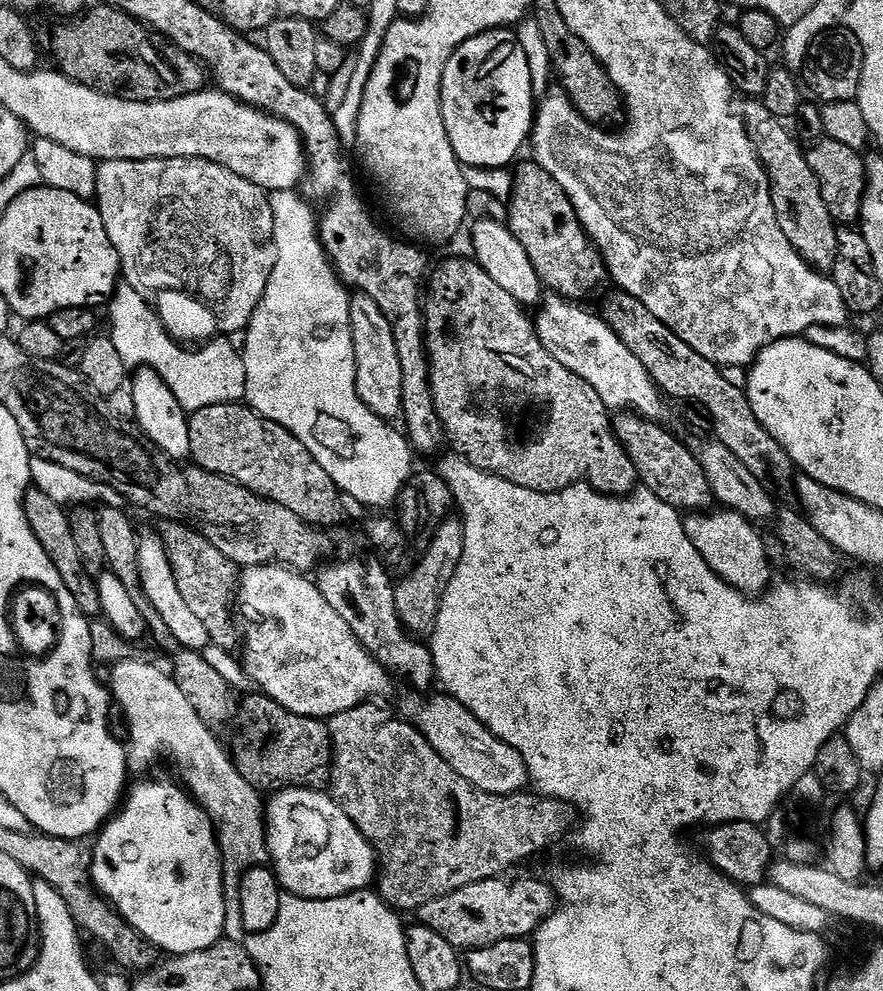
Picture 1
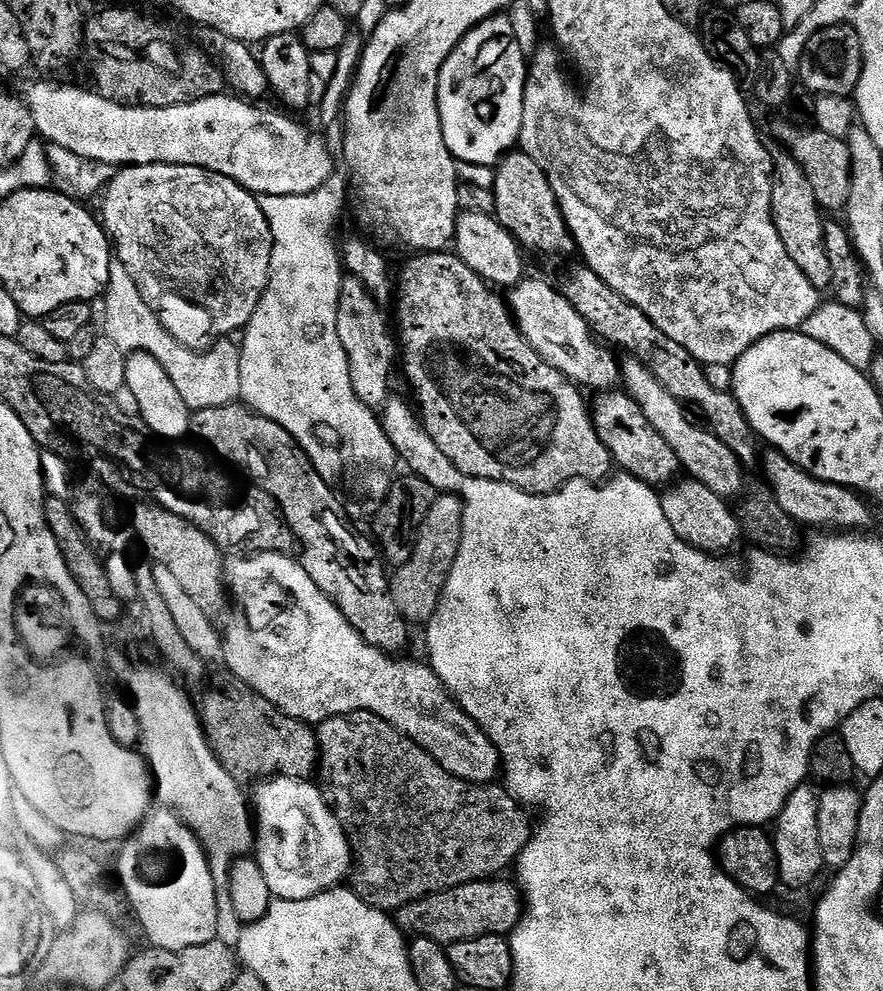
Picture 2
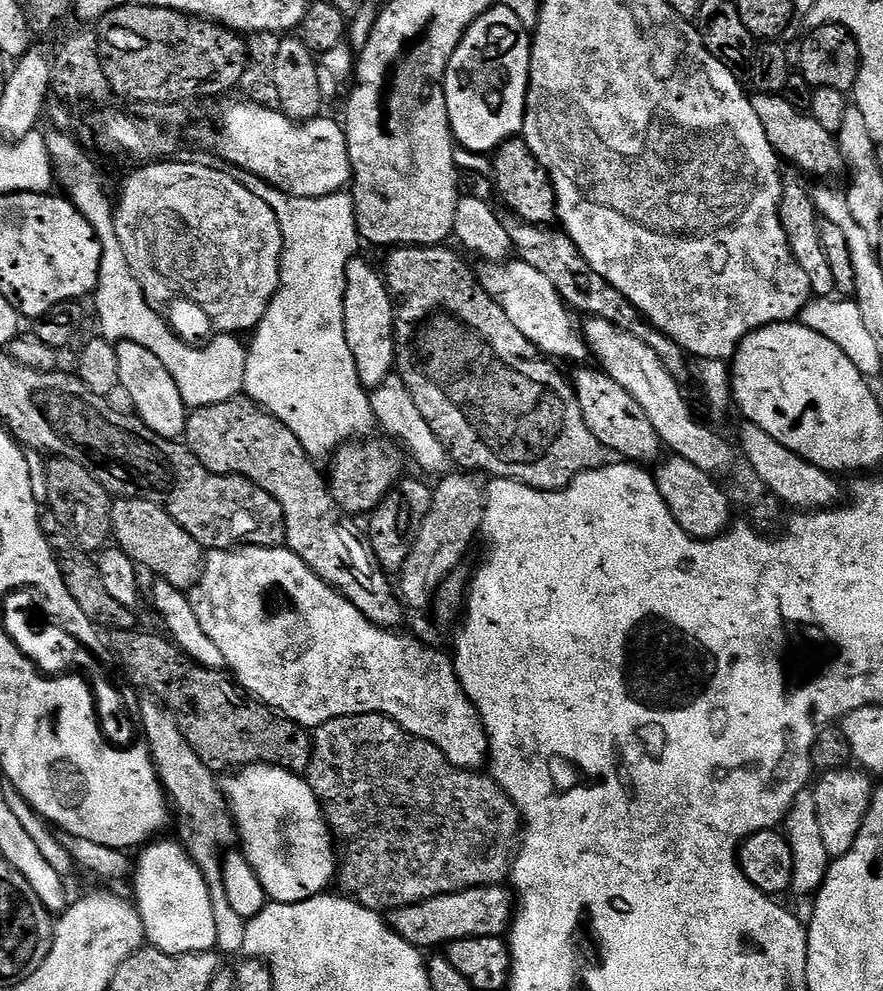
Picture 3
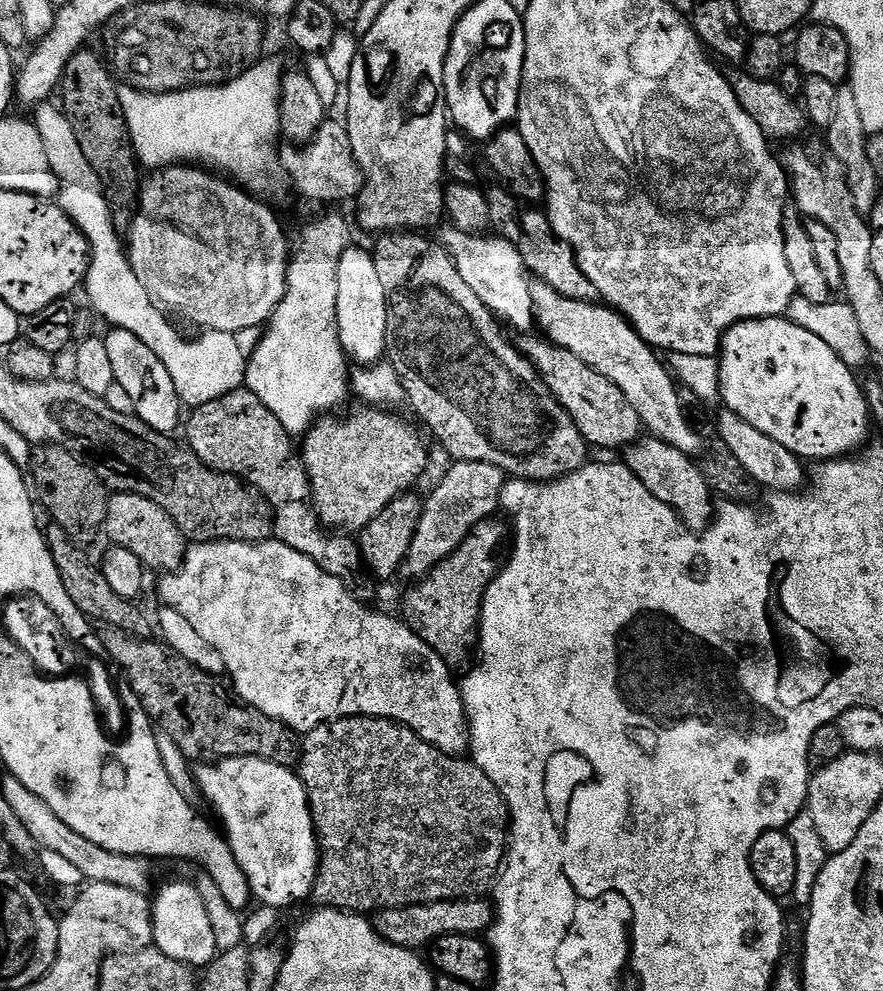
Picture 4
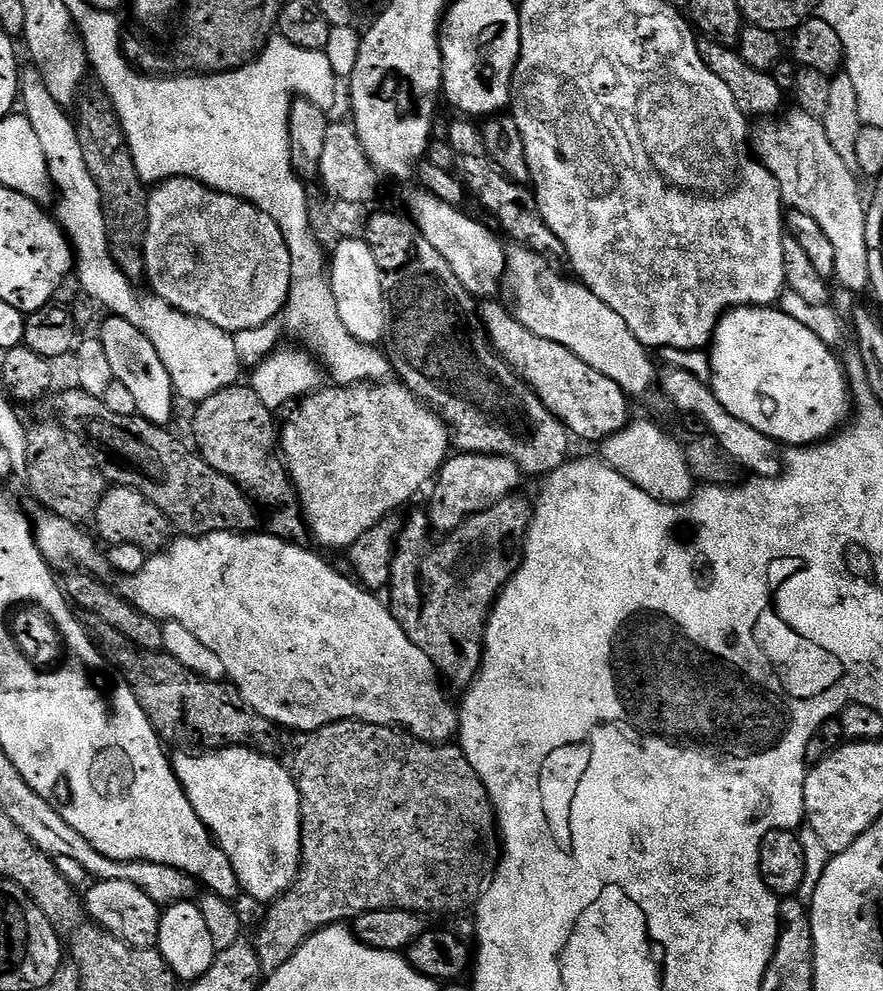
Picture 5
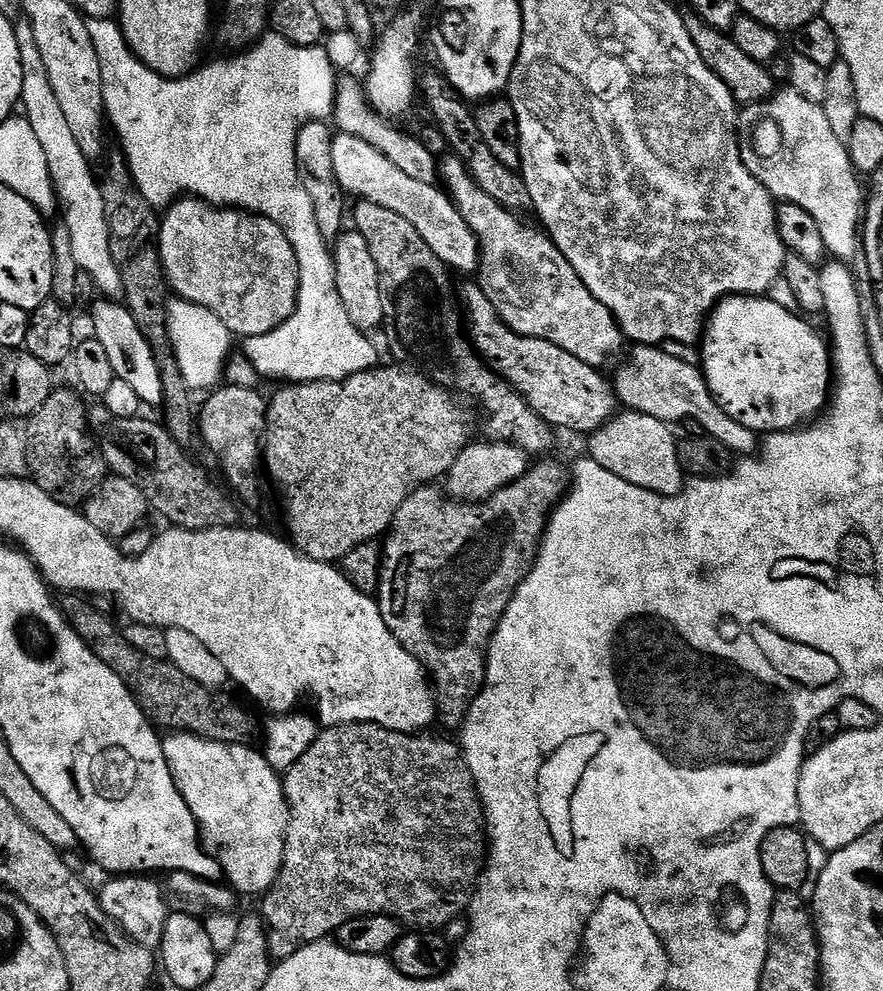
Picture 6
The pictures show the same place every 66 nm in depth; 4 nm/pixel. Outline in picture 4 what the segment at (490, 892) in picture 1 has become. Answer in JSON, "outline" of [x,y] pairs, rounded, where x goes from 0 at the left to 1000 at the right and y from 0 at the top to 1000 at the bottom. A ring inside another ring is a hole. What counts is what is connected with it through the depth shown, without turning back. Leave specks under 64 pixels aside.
{"outline":[[[548,906],[529,908],[506,908],[490,912],[470,912],[454,916],[435,916],[431,920],[420,921],[421,937],[437,951],[459,959],[465,957],[484,958],[493,949],[510,942],[537,945],[552,941],[557,935],[559,916]]]}

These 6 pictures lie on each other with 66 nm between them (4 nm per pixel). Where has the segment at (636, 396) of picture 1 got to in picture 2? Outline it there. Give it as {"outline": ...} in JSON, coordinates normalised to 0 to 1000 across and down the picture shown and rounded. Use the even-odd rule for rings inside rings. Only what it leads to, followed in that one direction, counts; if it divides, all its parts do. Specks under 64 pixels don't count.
{"outline":[[[595,281],[579,292],[578,314],[596,345],[600,345],[617,365],[644,383],[663,393],[674,394],[693,394],[703,386],[704,367],[701,362],[698,364],[699,356],[683,346],[675,347],[672,332],[659,317],[646,309],[633,290],[624,291],[616,283]]]}

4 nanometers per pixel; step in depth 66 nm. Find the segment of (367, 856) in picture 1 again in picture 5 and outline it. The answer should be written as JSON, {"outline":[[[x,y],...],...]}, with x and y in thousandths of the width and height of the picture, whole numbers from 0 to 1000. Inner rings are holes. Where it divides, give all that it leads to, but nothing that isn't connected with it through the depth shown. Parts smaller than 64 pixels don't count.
{"outline":[[[246,755],[225,761],[217,757],[200,759],[204,760],[196,762],[194,768],[202,789],[211,805],[215,805],[220,821],[229,825],[246,854],[260,866],[275,903],[298,910],[314,908],[330,896],[340,880],[340,802],[330,778],[308,767],[313,765],[287,755]]]}

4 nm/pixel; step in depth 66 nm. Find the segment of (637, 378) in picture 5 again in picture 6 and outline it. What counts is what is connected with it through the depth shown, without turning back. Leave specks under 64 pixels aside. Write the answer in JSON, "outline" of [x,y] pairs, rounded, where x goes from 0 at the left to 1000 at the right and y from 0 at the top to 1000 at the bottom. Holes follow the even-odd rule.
{"outline":[[[507,155],[497,162],[496,178],[501,189],[523,216],[528,228],[544,245],[541,286],[559,305],[559,313],[588,339],[614,341],[636,349],[641,357],[650,357],[655,365],[683,372],[709,347],[709,340],[693,315],[650,276],[650,268],[632,252],[632,248],[610,229],[592,226],[586,215],[570,210],[550,192],[546,192],[530,175],[520,158]]]}

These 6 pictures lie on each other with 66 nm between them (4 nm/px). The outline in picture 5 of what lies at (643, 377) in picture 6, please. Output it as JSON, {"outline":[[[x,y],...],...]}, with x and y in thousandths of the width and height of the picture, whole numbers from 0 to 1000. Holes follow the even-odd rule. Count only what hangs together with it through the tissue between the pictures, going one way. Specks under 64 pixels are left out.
{"outline":[[[761,375],[752,383],[752,396],[761,403],[767,417],[780,416],[790,418],[800,426],[803,437],[818,446],[818,451],[829,459],[835,469],[843,472],[852,480],[882,480],[886,475],[886,456],[879,445],[874,444],[863,434],[854,434],[854,430],[845,430],[840,422],[831,422],[818,406],[806,397],[805,391],[797,387],[784,375]]]}

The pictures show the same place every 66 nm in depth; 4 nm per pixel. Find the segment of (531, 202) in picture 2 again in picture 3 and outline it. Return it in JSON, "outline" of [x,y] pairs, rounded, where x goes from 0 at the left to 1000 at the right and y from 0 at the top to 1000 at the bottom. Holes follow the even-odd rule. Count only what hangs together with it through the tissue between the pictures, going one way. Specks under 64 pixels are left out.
{"outline":[[[591,139],[573,142],[556,154],[555,161],[557,161],[555,179],[561,187],[561,197],[575,209],[574,213],[579,217],[601,226],[625,228],[631,225],[630,193],[625,181],[621,173],[612,166],[609,159],[605,159],[596,142]]]}

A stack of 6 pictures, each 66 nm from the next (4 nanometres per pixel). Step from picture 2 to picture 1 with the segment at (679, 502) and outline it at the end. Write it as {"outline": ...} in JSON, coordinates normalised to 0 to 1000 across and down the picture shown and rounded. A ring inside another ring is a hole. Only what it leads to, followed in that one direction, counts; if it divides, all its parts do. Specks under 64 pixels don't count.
{"outline":[[[798,515],[786,517],[773,522],[777,543],[786,547],[786,555],[795,559],[800,571],[813,583],[818,583],[827,592],[834,593],[844,601],[855,602],[869,598],[875,588],[874,572],[871,554],[865,554],[865,545],[855,528],[840,519],[823,515]]]}

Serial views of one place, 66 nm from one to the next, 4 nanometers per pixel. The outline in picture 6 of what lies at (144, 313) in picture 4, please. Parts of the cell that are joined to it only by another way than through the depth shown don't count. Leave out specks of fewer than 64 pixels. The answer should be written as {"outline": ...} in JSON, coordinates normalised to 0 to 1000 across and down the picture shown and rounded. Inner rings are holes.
{"outline":[[[29,22],[17,25],[18,41],[23,47],[25,63],[25,91],[23,105],[27,113],[26,120],[34,123],[48,151],[52,154],[52,168],[57,172],[59,186],[63,189],[66,206],[72,209],[70,229],[79,236],[79,252],[84,252],[84,264],[92,275],[95,274],[109,286],[109,291],[122,301],[137,298],[134,268],[129,268],[129,259],[125,257],[125,232],[120,228],[120,208],[116,204],[114,183],[104,175],[105,166],[93,155],[79,126],[70,115],[70,107],[57,87],[52,76],[52,67],[48,64],[48,54],[43,54],[43,44],[39,42],[36,27]],[[199,301],[189,308],[188,326],[193,354],[199,360],[202,373],[206,373],[206,381],[213,393],[228,398],[243,393],[250,386],[265,355],[265,340],[256,325],[251,325],[245,317],[233,313],[233,309],[224,309],[213,303]]]}

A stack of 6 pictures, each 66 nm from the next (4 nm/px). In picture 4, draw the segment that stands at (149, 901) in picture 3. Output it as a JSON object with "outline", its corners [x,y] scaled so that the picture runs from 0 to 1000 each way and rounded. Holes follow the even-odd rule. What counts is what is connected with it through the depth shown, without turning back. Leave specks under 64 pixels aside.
{"outline":[[[199,888],[196,892],[186,892],[179,899],[176,901],[174,907],[171,909],[172,914],[172,933],[174,934],[174,953],[176,956],[181,958],[183,963],[188,963],[193,967],[197,967],[202,971],[206,971],[207,973],[216,973],[219,978],[230,979],[236,976],[237,973],[240,972],[241,969],[245,968],[247,964],[247,958],[245,956],[245,952],[242,951],[242,938],[238,935],[238,926],[233,926],[233,914],[229,914],[229,906],[224,906],[224,898],[222,897],[221,891],[213,890],[213,892],[207,892],[206,889]]]}

